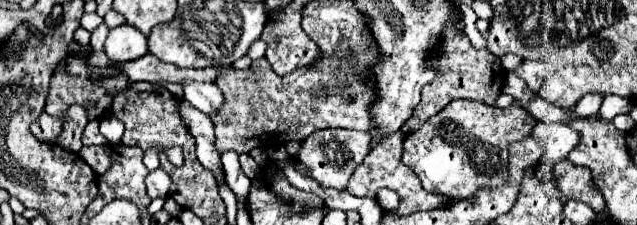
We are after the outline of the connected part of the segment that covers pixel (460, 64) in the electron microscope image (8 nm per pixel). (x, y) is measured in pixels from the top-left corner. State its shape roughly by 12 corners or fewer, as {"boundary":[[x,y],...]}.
{"boundary":[[449,23],[437,77],[403,125],[419,131],[453,99],[493,103],[505,69]]}

